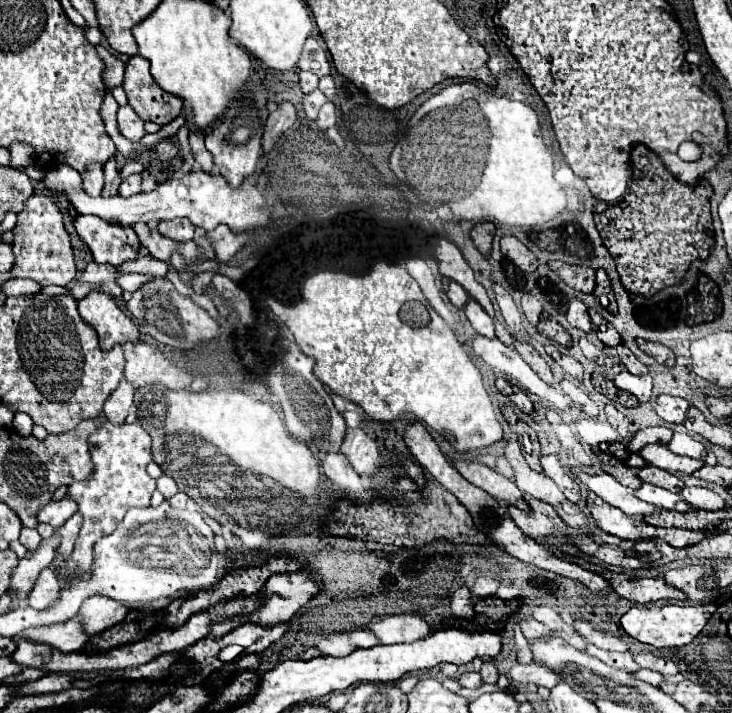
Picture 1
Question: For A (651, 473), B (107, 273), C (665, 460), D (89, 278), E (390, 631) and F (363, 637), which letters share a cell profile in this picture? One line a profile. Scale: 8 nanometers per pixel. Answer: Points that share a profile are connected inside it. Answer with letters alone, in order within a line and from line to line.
A
B D
C
E
F

